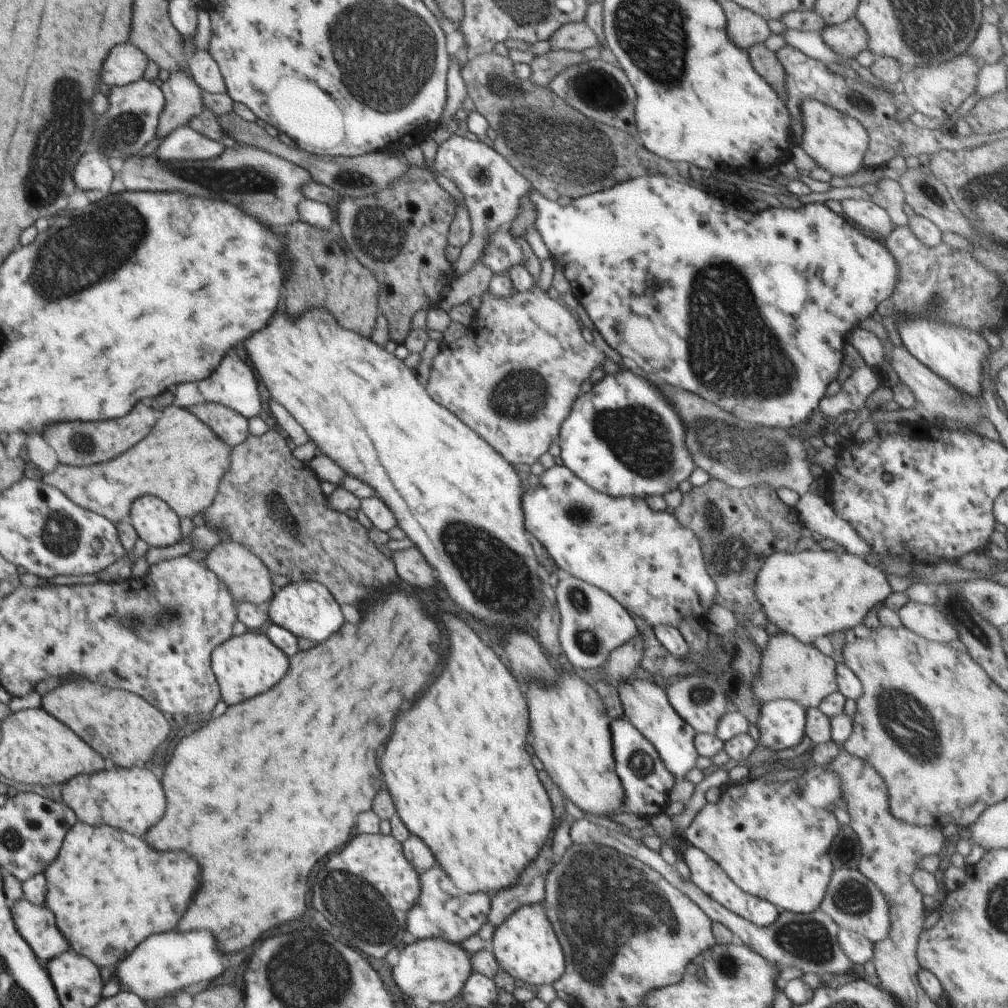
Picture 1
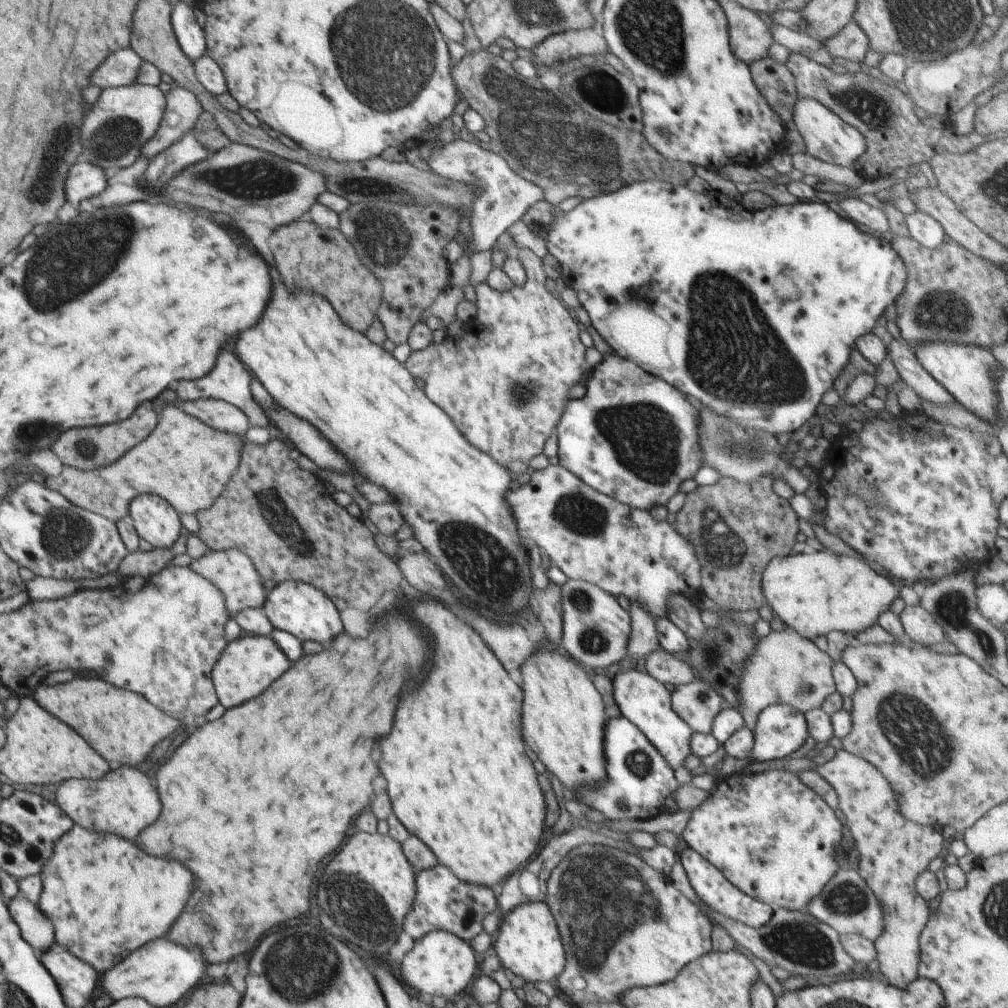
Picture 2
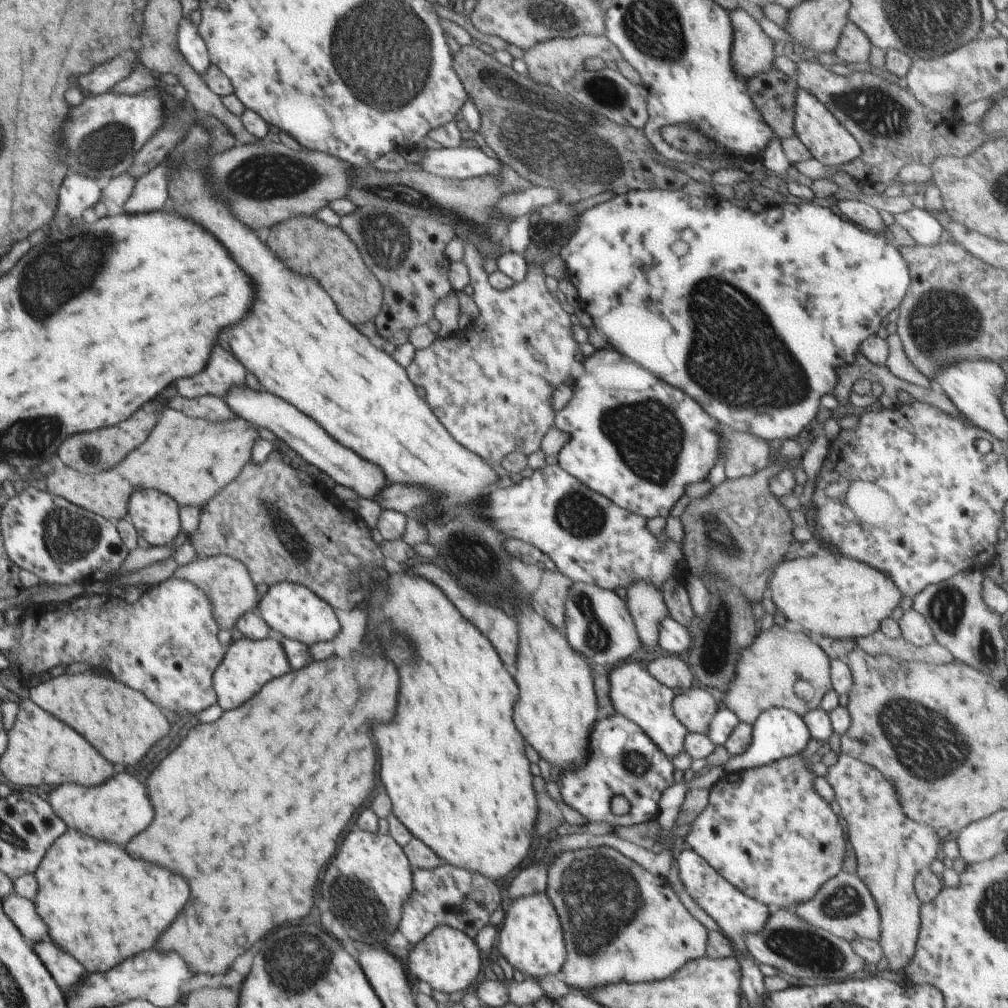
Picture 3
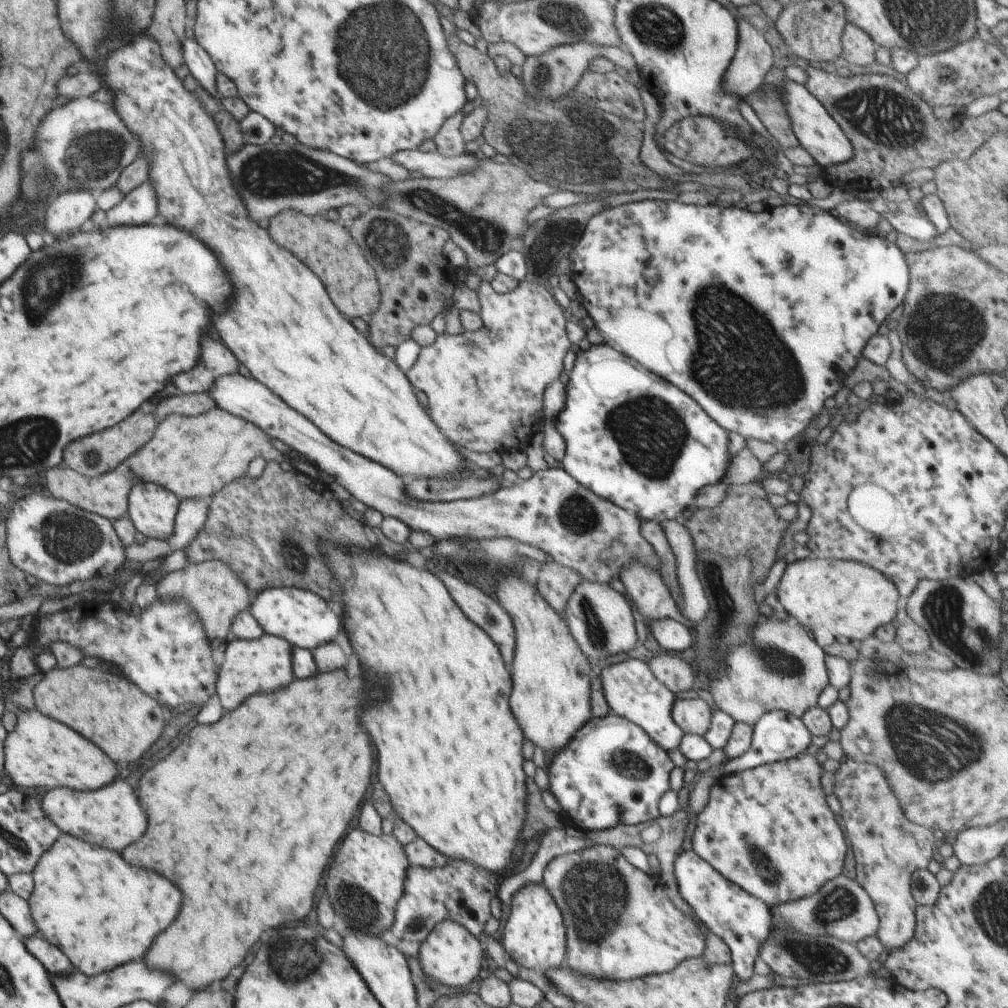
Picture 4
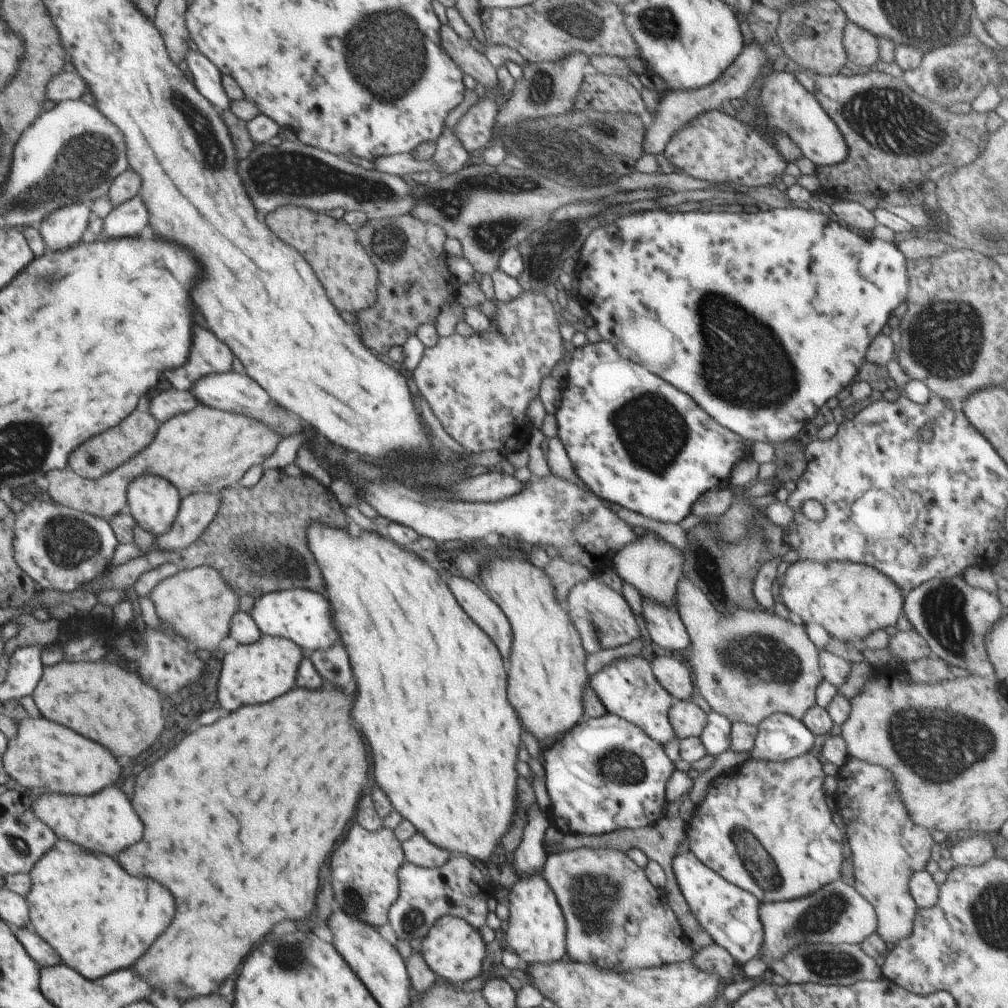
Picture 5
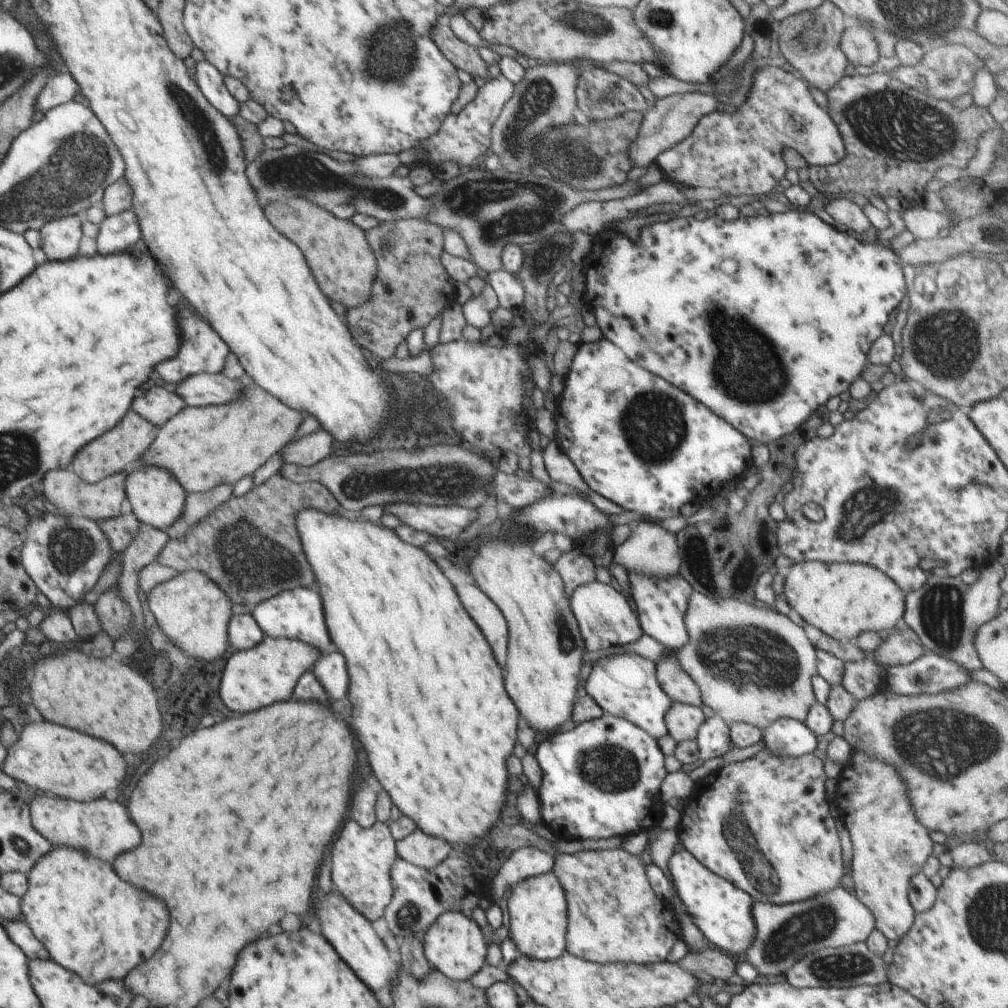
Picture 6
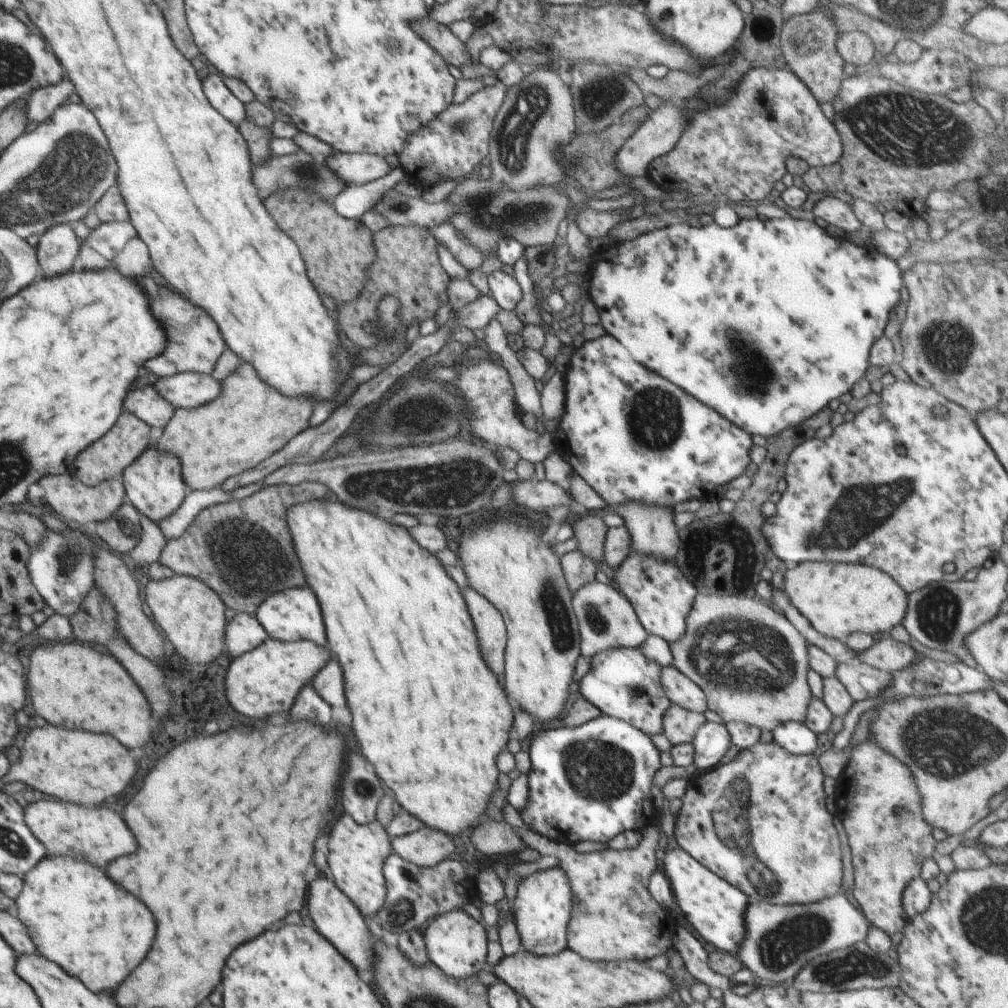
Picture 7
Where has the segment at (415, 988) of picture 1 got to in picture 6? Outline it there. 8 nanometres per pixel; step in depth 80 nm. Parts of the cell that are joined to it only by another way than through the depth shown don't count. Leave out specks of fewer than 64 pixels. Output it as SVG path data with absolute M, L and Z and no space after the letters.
M458 911L441 914L421 935L426 958L432 968L455 981L468 981L486 963L487 935L474 919Z

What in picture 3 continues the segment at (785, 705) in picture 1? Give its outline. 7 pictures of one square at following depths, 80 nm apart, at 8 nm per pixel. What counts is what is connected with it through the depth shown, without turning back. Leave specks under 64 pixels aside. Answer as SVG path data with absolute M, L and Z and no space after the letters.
M769 708L757 716L753 724L753 739L750 746L738 756L731 756L723 766L726 773L737 773L761 767L778 759L800 755L810 742L811 734L803 719L794 711L784 708Z

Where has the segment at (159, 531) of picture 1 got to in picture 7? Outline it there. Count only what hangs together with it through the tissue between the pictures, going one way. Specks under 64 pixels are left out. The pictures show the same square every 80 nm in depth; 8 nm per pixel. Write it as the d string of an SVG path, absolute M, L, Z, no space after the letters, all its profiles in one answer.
M150 445L132 464L122 472L123 488L130 502L156 524L168 518L182 504L186 496L186 483L183 479L181 460L171 452L159 451Z

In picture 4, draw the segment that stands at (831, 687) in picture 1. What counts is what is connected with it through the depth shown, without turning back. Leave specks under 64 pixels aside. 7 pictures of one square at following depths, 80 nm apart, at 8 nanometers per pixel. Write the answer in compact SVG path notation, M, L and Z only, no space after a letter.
M761 615L754 626L754 636L749 645L732 646L724 656L720 668L711 671L711 694L719 710L730 714L735 722L754 727L758 720L772 710L782 710L802 719L804 713L818 705L820 694L830 685L826 671L826 654L813 640L812 633L801 625L790 625L772 616Z

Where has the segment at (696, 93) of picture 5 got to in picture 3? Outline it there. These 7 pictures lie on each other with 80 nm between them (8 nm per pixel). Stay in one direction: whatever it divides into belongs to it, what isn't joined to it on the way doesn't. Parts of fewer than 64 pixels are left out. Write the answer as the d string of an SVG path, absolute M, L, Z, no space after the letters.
M744 9L728 11L733 24L731 65L736 75L749 82L774 68L773 40L762 30L758 21Z

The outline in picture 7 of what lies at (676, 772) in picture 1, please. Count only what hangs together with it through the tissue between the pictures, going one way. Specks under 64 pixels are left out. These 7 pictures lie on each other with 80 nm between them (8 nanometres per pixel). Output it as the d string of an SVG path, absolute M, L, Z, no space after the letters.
M638 647L597 652L589 671L579 681L579 691L601 710L602 715L622 719L651 737L663 732L663 716L672 704L661 683L662 669L657 662L646 658Z

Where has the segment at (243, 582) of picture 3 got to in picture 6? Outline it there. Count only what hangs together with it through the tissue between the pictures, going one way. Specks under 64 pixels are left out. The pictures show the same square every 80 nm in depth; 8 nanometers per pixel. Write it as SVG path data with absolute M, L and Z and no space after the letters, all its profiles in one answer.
M204 572L179 573L154 586L147 593L147 600L159 628L192 662L212 662L224 654L232 601Z

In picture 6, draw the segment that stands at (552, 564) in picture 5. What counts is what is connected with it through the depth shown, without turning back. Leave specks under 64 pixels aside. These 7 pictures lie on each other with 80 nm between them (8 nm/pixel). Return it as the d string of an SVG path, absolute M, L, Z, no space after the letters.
M574 547L565 552L554 565L565 584L565 593L570 597L578 586L596 580L595 564L582 551Z

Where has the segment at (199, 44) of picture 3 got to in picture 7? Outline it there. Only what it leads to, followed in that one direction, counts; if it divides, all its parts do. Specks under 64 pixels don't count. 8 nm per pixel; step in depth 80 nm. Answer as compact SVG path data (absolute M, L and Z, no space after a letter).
M210 74L202 79L203 88L210 104L234 126L238 127L242 121L246 121L247 114L245 104L240 102L224 84L222 77Z

